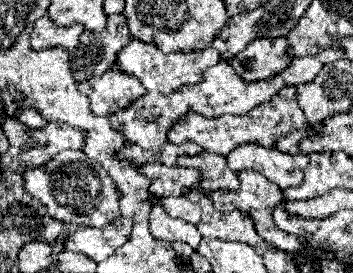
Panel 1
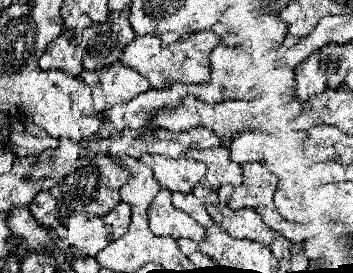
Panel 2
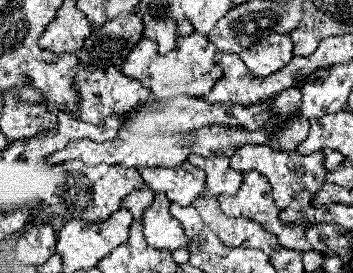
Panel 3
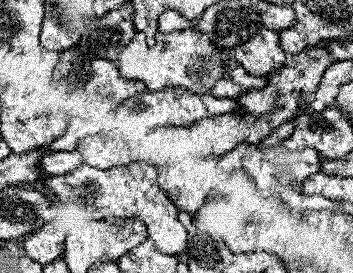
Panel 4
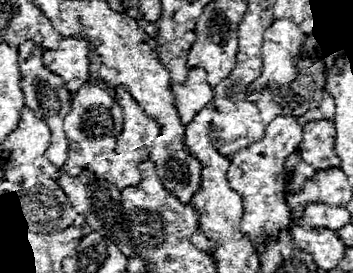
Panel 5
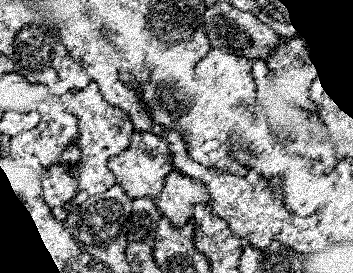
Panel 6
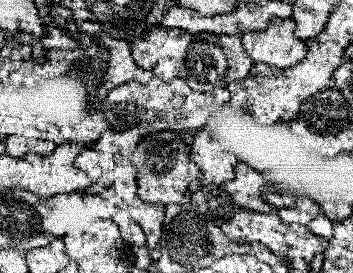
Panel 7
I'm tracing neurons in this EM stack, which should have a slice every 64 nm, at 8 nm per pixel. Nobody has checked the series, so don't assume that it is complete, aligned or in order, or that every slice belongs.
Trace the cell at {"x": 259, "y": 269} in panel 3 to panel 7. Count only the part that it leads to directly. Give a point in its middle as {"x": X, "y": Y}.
{"x": 189, "y": 242}

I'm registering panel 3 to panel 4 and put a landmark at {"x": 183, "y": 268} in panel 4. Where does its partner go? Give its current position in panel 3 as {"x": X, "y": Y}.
{"x": 176, "y": 263}

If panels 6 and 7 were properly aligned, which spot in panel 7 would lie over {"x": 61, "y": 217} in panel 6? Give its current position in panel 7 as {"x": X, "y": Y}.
{"x": 164, "y": 267}

